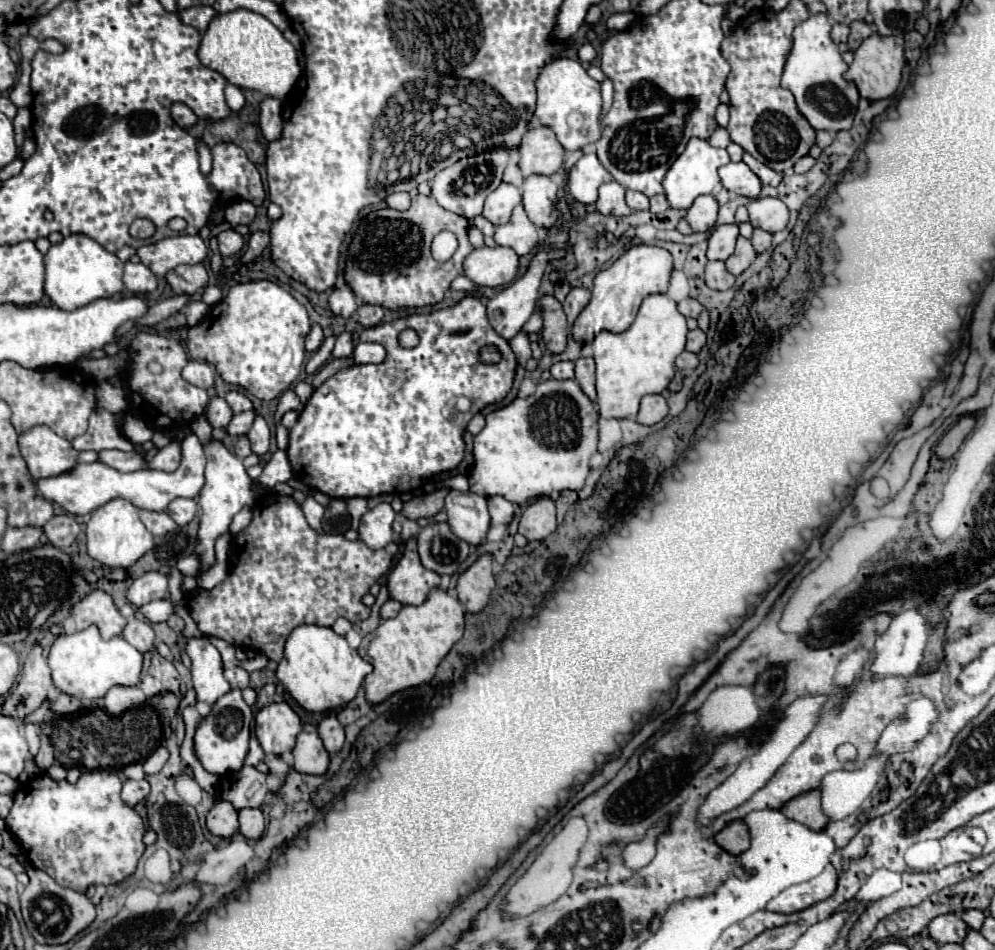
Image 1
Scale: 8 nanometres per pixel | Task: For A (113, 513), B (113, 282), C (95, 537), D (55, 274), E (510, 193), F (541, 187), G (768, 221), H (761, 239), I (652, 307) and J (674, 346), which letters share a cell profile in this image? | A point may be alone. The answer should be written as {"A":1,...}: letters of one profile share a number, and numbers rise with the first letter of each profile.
{"A":1,"B":2,"C":1,"D":2,"E":3,"F":4,"G":5,"H":6,"I":7,"J":7}

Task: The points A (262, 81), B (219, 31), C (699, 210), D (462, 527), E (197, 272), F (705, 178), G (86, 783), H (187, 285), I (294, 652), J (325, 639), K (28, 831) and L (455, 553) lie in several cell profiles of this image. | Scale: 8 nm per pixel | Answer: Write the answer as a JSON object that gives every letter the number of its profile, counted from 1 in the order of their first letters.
{"A":1,"B":1,"C":2,"D":3,"E":4,"F":5,"G":6,"H":4,"I":7,"J":7,"K":6,"L":8}

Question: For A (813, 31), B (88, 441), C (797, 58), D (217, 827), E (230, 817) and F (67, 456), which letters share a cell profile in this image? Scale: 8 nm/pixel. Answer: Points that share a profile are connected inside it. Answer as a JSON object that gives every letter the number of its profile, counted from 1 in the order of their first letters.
{"A":1,"B":2,"C":1,"D":3,"E":3,"F":4}

